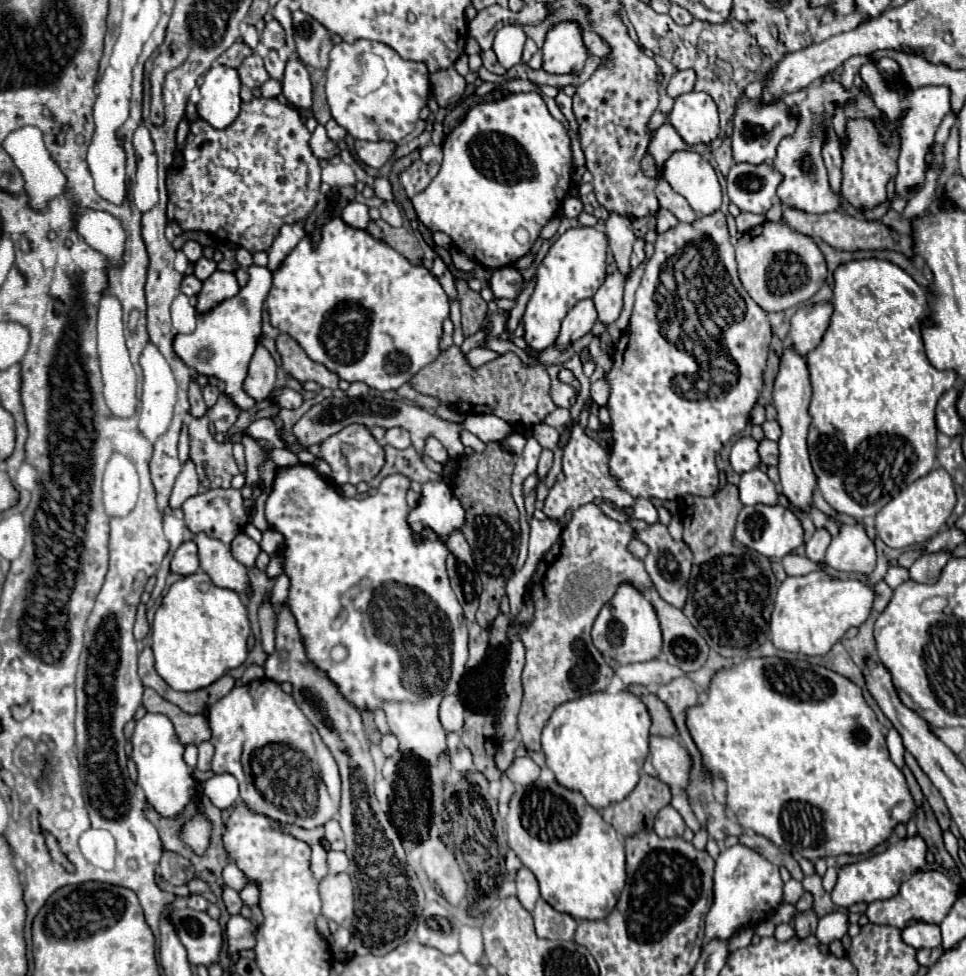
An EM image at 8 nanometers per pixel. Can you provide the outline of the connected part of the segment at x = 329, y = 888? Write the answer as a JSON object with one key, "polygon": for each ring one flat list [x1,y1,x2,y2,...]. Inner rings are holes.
{"polygon":[[347,874,325,876,319,884,319,896,323,902,321,914,343,928,349,928,355,916,351,878]]}

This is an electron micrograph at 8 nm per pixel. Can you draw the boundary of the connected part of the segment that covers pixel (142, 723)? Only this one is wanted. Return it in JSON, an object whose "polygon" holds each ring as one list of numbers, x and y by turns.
{"polygon":[[147,712,141,720,137,720,135,732,131,736,133,742,133,760,137,764,137,784,143,788,147,802,167,818,177,816,191,800,191,786,193,786,193,776,191,768,183,760,185,746,179,742,173,722,165,714,153,714]]}

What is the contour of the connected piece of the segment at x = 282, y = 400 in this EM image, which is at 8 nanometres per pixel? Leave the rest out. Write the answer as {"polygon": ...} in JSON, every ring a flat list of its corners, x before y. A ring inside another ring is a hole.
{"polygon":[[289,388,273,390,273,400,277,400,281,404,281,408,299,408,303,404,303,396]]}

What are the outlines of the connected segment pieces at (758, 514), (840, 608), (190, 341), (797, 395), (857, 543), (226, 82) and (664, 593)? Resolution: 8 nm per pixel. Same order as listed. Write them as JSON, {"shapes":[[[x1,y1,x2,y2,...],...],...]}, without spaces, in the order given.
{"shapes":[[[755,504,755,506,743,506,739,516,737,516,737,526,735,526,735,538,745,544,747,548,757,550,759,554,781,560,785,554,793,552,797,546,803,544,803,526,799,518,795,516,793,510,781,506,781,504]],[[821,570,807,576,787,576,777,590,771,614,771,642,785,652,825,656,851,626,861,626,867,620,871,604,873,590,861,580,837,580]],[[255,264,247,268,249,282,241,288,237,296,219,304,217,308,209,310,207,314,197,316,197,330,189,336,179,334,175,338,175,352,179,358,195,372,205,376,217,376,225,382,225,394,241,408,249,410,255,406,255,400,243,392,243,380,247,376,249,360,255,352,255,346,261,336,261,310,271,288,271,272,267,268,257,268]],[[785,346,779,362,779,372,773,384,773,404,779,412,777,422,783,430,779,438,779,476,781,476,781,490,793,502,797,508,809,508,811,506,811,494,817,486,815,474,811,470,809,452,807,452,807,428,811,424,811,416,807,412,811,402,811,382,809,382,809,368,805,356,797,354,793,346]],[[843,524,839,536,825,552,825,564,837,572,871,574,875,568,875,546,861,524]],[[213,66,203,76,203,82,199,86,201,100,197,102,197,114,213,128,221,130,233,124,233,120,239,116,239,88,241,80,235,68,229,66]],[[661,522,651,524,647,530,637,530,637,538,643,540,649,546,649,554,645,558,645,568,647,568,649,576,651,576,659,596,667,604,683,610,685,600,687,600,685,590,687,590,687,582,689,582,689,574,691,574,691,560,693,560,691,548,683,540,679,540,679,542,673,540,667,526,663,526]]]}

